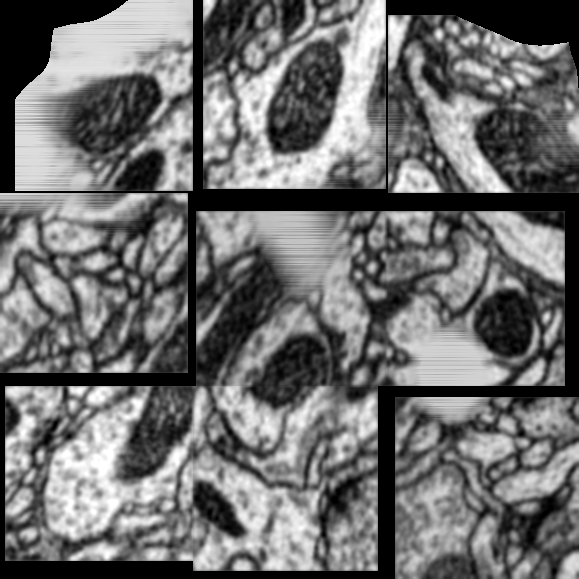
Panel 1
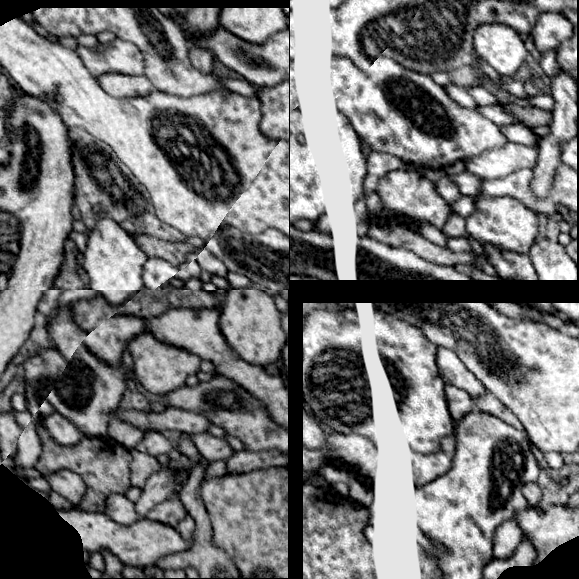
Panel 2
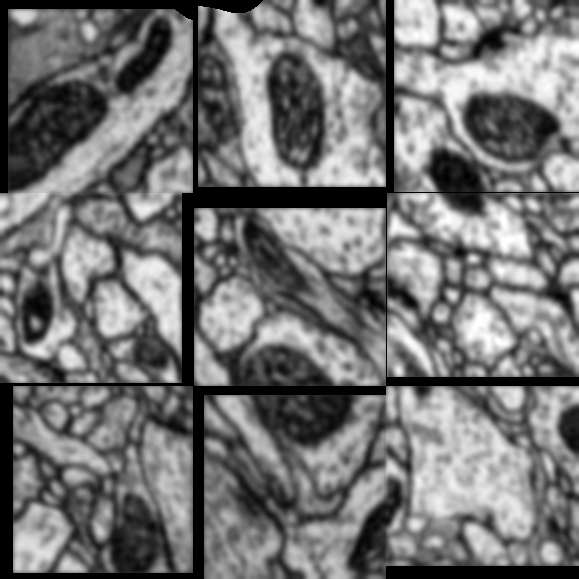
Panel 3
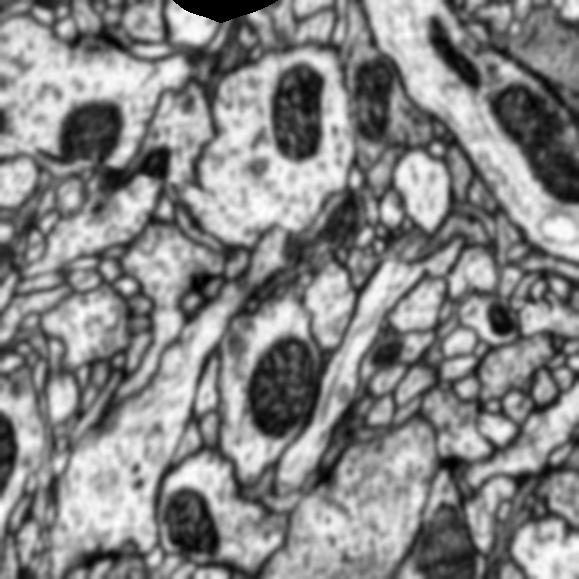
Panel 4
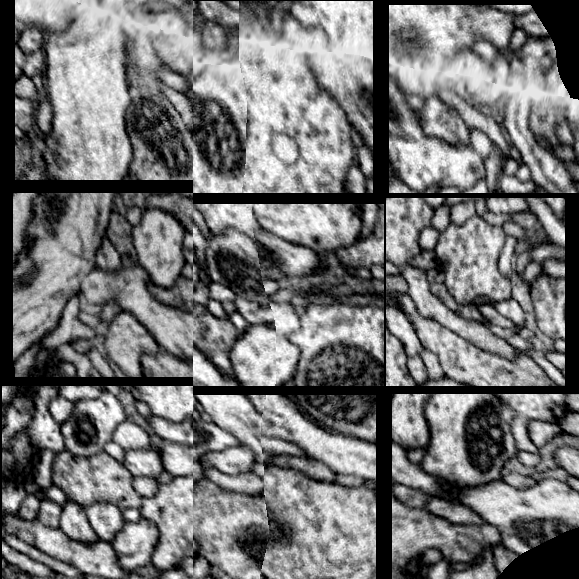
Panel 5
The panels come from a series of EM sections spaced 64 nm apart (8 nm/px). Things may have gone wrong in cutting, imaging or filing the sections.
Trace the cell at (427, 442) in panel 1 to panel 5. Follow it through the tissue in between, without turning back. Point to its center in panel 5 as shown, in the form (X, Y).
(182, 460)

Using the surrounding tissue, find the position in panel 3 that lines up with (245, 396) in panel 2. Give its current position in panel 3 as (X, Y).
(177, 359)

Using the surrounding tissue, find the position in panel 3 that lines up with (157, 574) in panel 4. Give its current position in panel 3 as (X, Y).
(412, 545)

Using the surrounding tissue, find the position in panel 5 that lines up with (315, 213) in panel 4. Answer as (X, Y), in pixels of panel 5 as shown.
(265, 224)

